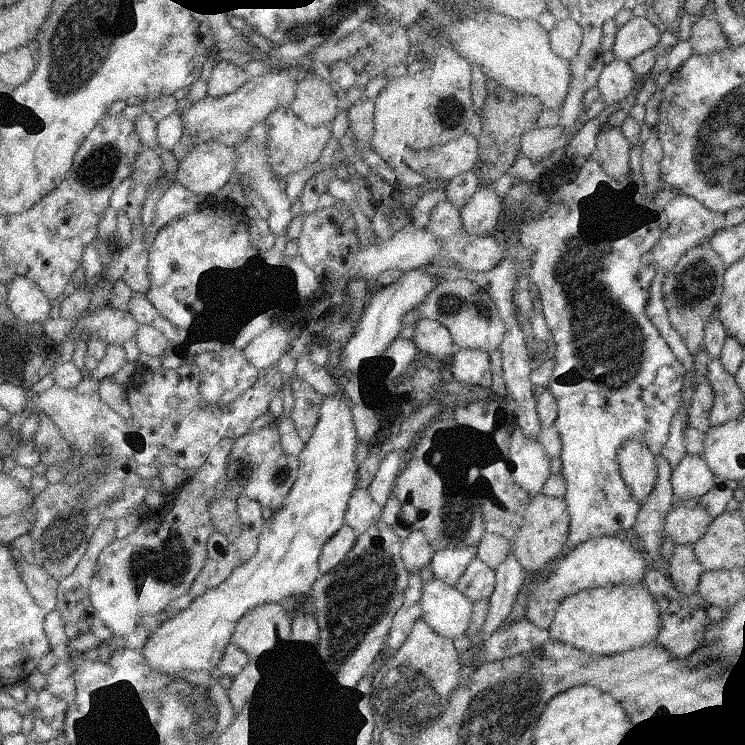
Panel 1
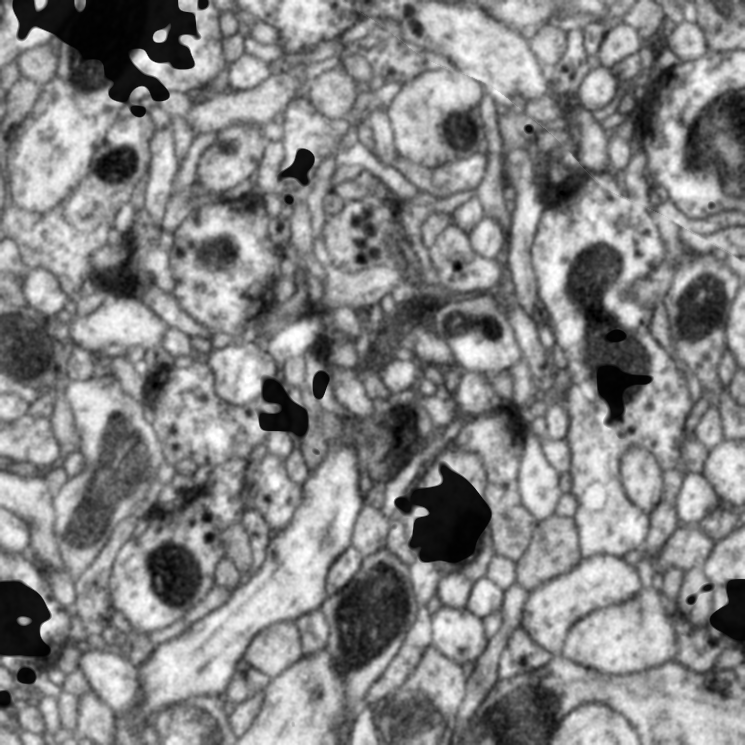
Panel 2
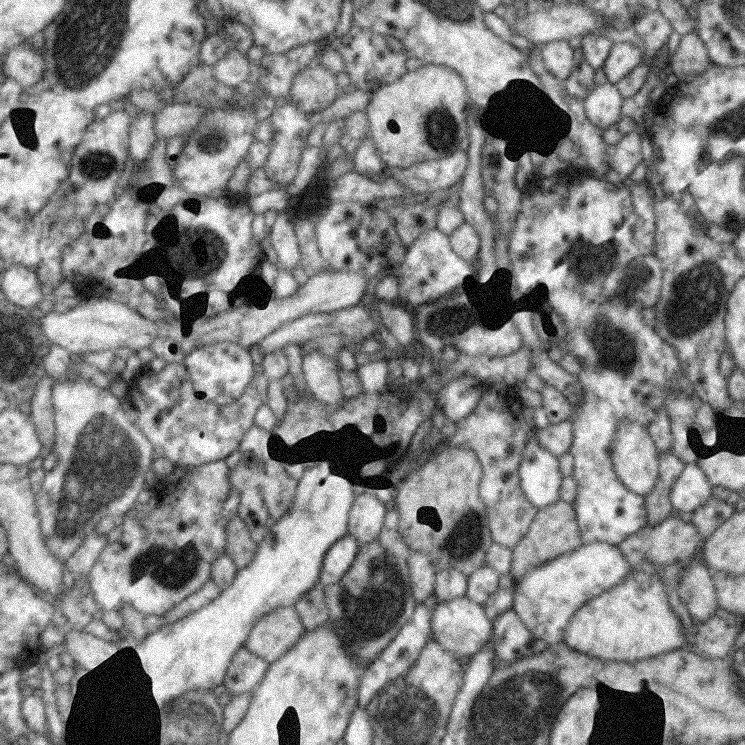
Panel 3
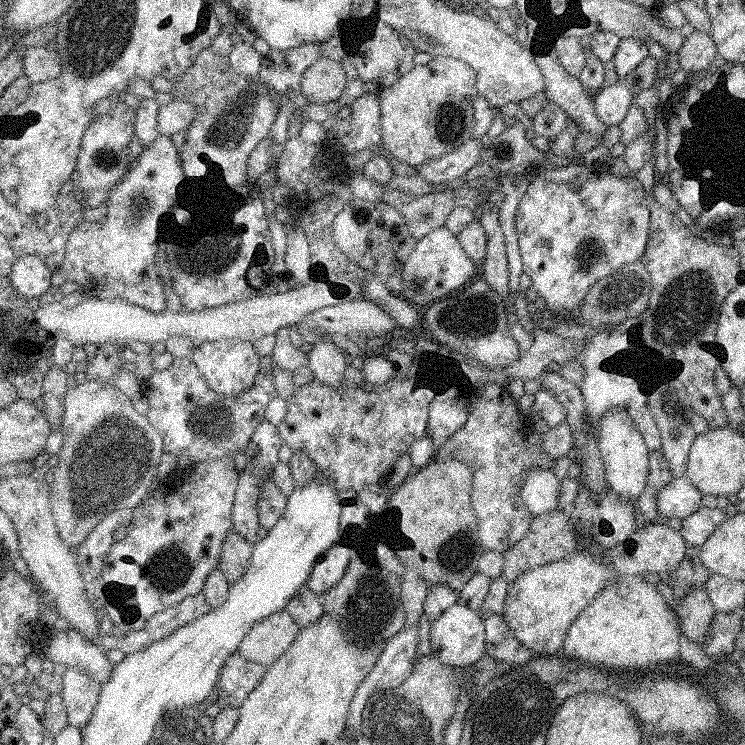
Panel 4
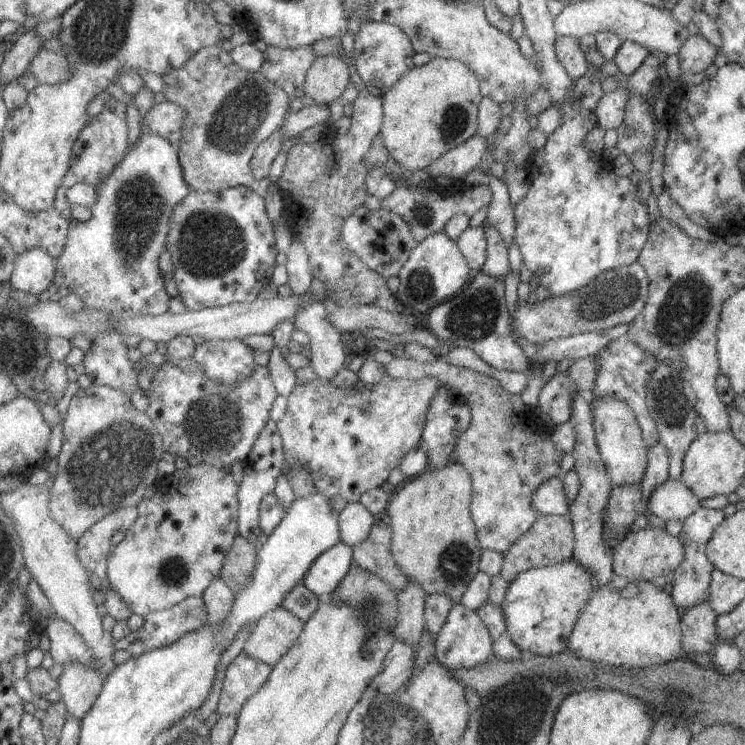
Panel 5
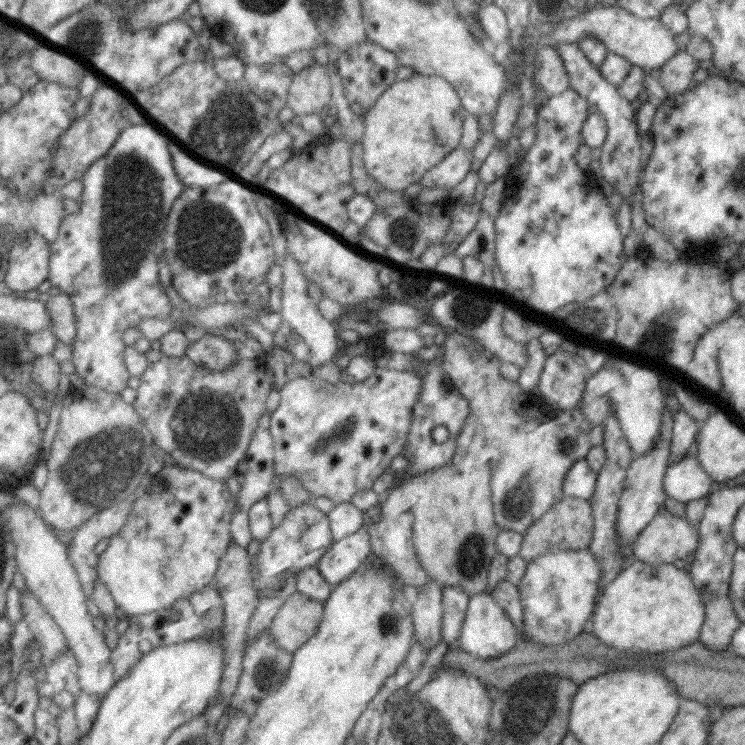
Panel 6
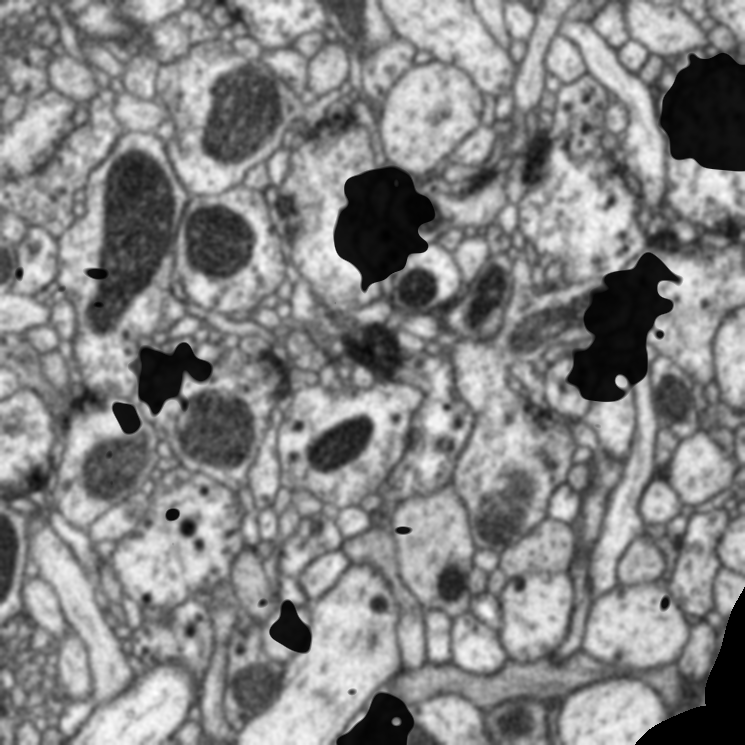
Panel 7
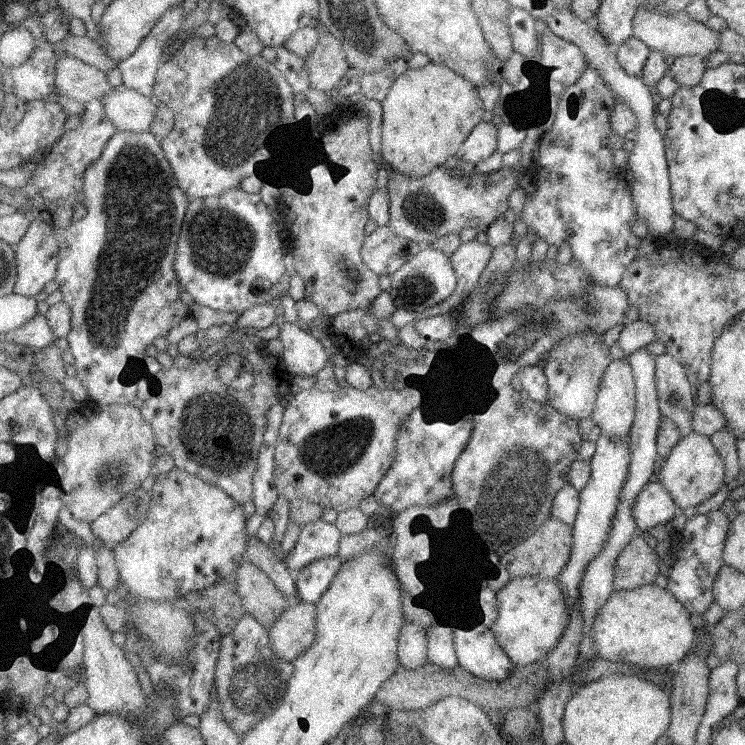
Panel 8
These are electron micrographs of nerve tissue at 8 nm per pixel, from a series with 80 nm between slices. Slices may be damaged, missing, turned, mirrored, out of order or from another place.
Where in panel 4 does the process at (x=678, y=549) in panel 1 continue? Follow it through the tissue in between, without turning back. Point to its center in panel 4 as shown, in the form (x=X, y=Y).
(x=695, y=612)

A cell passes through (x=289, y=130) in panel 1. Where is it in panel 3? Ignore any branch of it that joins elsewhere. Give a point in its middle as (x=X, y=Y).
(x=291, y=125)

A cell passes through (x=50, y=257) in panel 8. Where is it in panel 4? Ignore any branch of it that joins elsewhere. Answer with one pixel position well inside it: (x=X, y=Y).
(x=31, y=276)

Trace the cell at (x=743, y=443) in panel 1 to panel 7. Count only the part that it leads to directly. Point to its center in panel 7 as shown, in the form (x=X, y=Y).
(x=699, y=469)

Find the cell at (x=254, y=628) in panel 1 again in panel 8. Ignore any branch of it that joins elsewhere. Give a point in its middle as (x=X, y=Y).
(x=295, y=632)

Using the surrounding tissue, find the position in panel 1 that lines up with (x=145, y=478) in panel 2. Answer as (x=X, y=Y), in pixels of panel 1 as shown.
(x=127, y=483)

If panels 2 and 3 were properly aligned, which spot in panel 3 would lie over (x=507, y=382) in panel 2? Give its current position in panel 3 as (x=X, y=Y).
(x=503, y=369)

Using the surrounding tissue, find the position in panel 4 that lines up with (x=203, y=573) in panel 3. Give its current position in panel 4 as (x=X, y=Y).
(x=195, y=579)

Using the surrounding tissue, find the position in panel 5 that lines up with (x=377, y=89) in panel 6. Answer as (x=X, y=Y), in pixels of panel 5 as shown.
(x=395, y=73)

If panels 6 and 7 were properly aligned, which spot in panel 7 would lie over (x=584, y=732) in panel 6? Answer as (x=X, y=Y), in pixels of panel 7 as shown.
(x=567, y=744)

